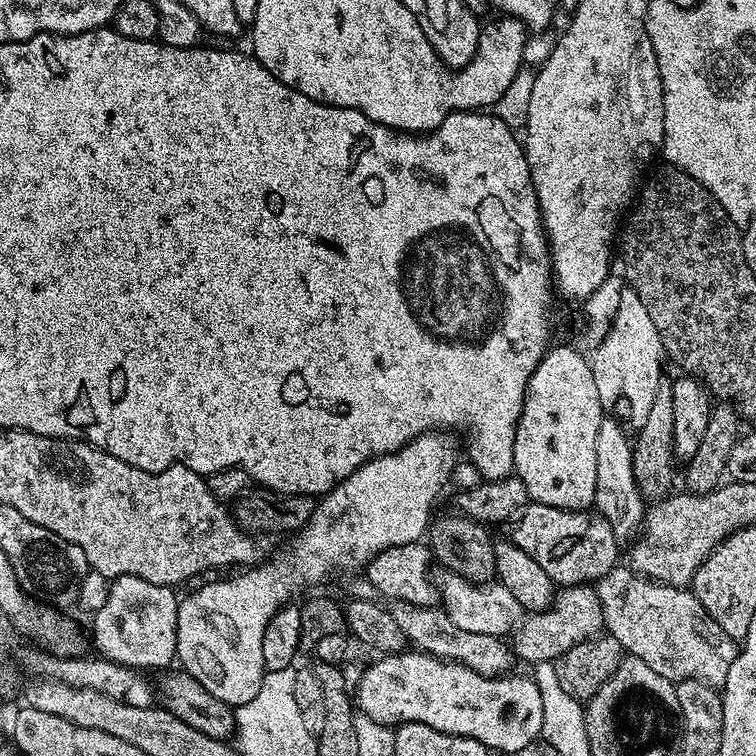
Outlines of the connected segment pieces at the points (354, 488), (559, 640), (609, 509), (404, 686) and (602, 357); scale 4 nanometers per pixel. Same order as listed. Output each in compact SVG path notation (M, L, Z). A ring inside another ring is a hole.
M433 430L430 432L426 432L424 433L424 435L419 436L418 438L414 438L412 441L410 441L409 444L405 446L405 448L399 448L397 452L391 452L389 456L379 456L378 458L374 458L370 462L366 462L358 470L354 470L354 474L350 474L348 477L346 477L346 479L342 481L341 484L339 484L338 486L334 486L330 491L324 493L322 499L319 501L319 503L317 503L315 510L313 510L313 516L310 518L308 522L306 522L306 524L304 525L303 528L301 528L301 530L296 532L295 535L291 537L292 545L290 545L289 548L285 550L285 552L278 553L279 551L277 551L275 555L263 561L262 563L258 564L257 566L249 567L247 570L237 571L240 573L238 573L237 576L230 577L229 580L216 580L213 582L213 584L204 584L201 586L200 589L197 590L197 592L190 593L189 596L185 598L185 600L183 597L183 599L181 599L178 603L178 622L176 623L176 660L178 661L179 667L183 669L183 671L188 672L198 682L202 682L202 686L206 686L206 690L210 694L214 694L214 698L218 698L222 702L226 702L229 706L239 706L241 704L245 704L246 702L250 702L250 698L254 698L254 694L258 694L258 690L260 689L260 687L262 686L262 682L266 678L266 669L264 663L262 662L262 634L266 634L266 626L270 622L270 618L272 617L272 615L274 615L279 608L285 607L285 605L287 605L289 601L291 601L288 600L291 598L291 596L296 596L299 594L299 592L304 591L305 591L304 593L307 593L309 590L312 590L312 589L307 590L307 588L312 588L315 586L315 584L320 584L323 582L323 580L330 579L331 576L335 574L335 572L352 572L355 570L355 568L363 569L382 550L390 550L394 546L406 546L407 544L414 544L423 541L425 539L426 533L429 529L430 521L433 519L434 516L434 511L432 512L432 507L435 506L436 499L439 498L440 491L443 490L444 483L446 483L448 480L448 475L450 475L451 472L454 471L456 468L456 444L448 436L451 435L445 434L443 431L440 430Z
M564 586L557 591L552 604L546 611L533 612L521 619L511 633L510 647L519 659L521 656L522 659L529 660L529 665L535 666L541 660L555 661L556 657L562 655L566 650L570 650L570 646L601 635L604 627L604 611L600 609L600 599L596 596L595 591L588 586Z
M605 416L595 435L595 458L597 477L595 479L595 511L607 518L618 542L635 539L643 527L646 500L642 496L633 470L633 447L627 440L624 426L615 417Z
M403 650L397 651L395 654L384 654L376 660L364 673L360 676L360 685L355 685L354 688L354 704L361 713L369 715L378 723L386 724L389 726L399 726L402 724L409 724L410 722L418 722L419 724L425 724L426 726L434 726L434 730L442 730L446 734L454 734L455 736L465 736L466 738L474 738L478 742L482 742L490 750L496 748L500 752L511 752L511 754L517 754L524 747L530 747L536 740L541 739L542 730L542 694L538 692L538 686L535 679L531 675L528 676L516 676L517 674L505 674L502 676L483 676L482 674L475 672L470 666L462 666L456 664L452 660L439 660L437 656L429 656L427 652L421 652L419 650Z
M635 294L625 295L618 305L612 327L599 347L592 352L590 363L594 374L594 386L598 386L598 398L605 406L615 405L618 397L630 402L628 415L631 423L644 425L654 396L658 393L661 377L665 375L666 353L664 343L650 319L646 306Z

